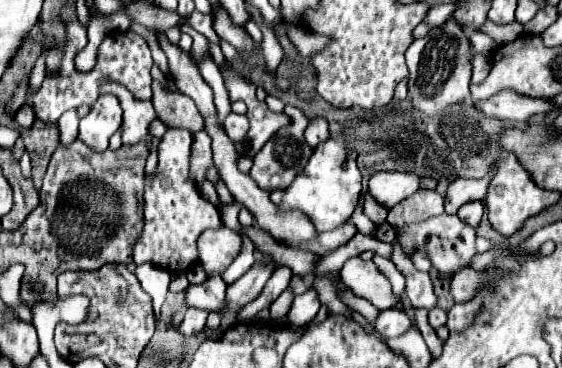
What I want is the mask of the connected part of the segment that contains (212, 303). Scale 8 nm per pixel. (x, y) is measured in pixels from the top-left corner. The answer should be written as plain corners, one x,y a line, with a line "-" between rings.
210,276
206,282
186,288
186,306
212,312
224,306
224,296
226,296
224,280
220,276

